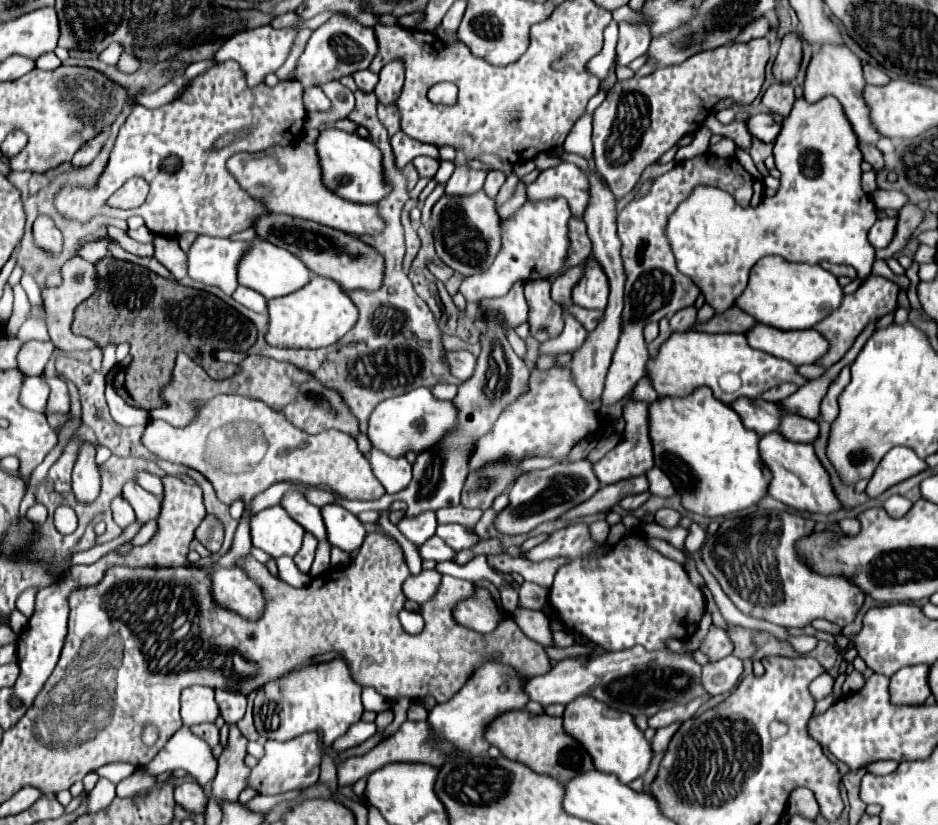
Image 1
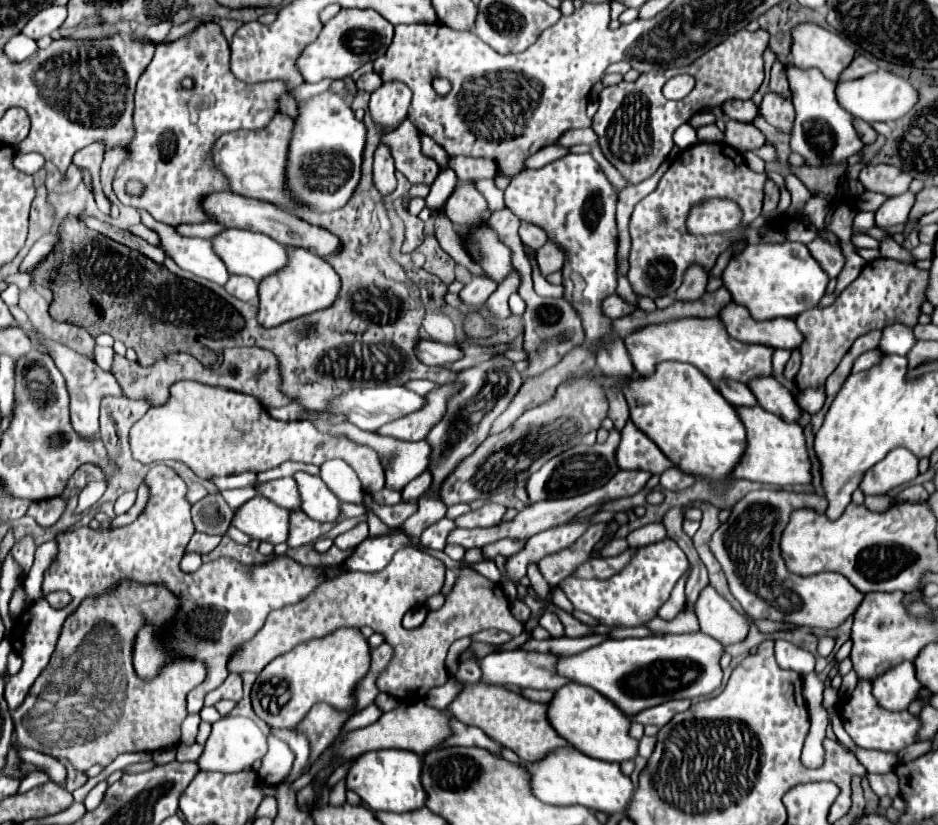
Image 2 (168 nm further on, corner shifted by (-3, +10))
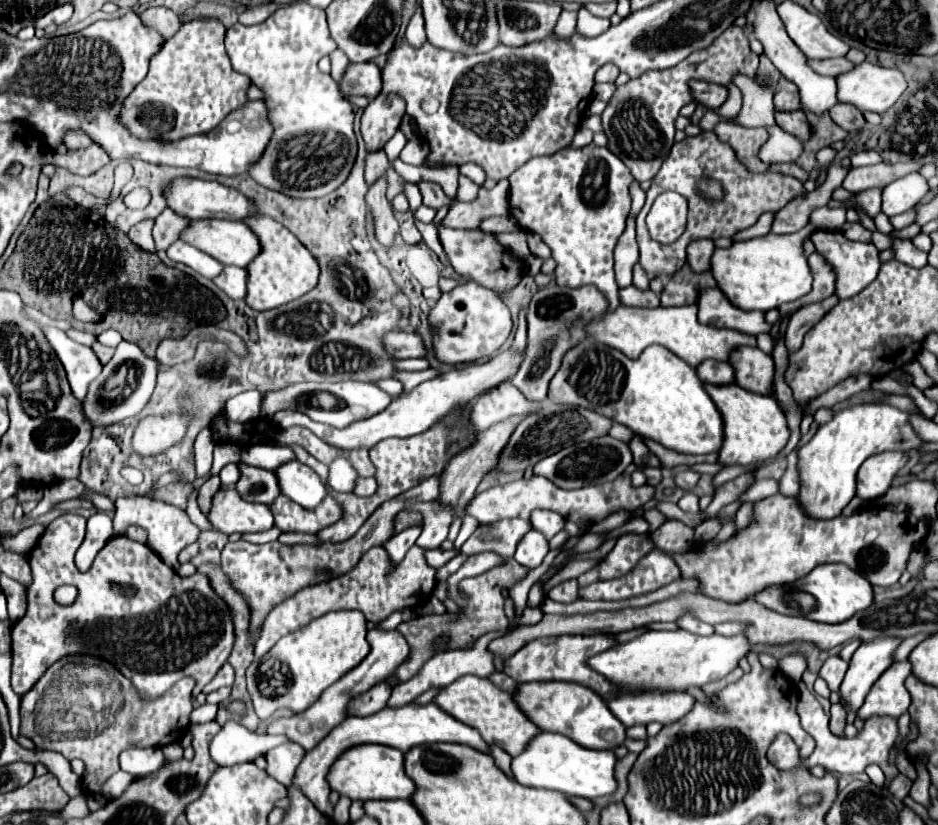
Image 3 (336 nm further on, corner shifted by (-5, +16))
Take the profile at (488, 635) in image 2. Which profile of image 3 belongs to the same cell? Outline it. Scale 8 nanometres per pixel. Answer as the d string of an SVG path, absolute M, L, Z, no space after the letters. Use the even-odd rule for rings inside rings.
M524 608L520 620L518 620L518 626L528 626L528 624L538 624L542 620L544 612L540 608Z

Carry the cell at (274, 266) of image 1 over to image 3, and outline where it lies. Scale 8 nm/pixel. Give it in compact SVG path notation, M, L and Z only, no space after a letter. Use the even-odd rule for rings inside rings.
M192 220L192 224L182 232L180 236L188 244L196 246L198 250L210 254L224 266L240 266L248 268L248 264L258 256L260 252L260 240L250 230L250 226L236 222L236 220Z

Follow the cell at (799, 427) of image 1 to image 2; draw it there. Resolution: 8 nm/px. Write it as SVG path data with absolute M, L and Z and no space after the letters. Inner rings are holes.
M754 378L748 382L748 388L764 410L780 416L786 422L796 422L800 418L800 408L794 402L794 396L778 380Z

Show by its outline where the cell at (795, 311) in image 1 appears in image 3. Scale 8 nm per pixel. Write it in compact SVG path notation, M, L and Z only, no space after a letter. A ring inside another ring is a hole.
M808 222L794 234L778 236L770 232L746 242L734 242L726 250L716 250L710 262L710 270L718 282L718 288L742 310L768 312L772 308L780 308L782 304L796 302L812 290L812 272L802 242L815 230L815 226Z

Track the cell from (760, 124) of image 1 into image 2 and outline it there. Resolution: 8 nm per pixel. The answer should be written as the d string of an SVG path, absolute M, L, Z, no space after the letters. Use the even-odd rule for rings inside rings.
M728 100L722 104L722 112L738 122L752 122L758 114L758 108L754 106L752 100L744 102L744 100Z

